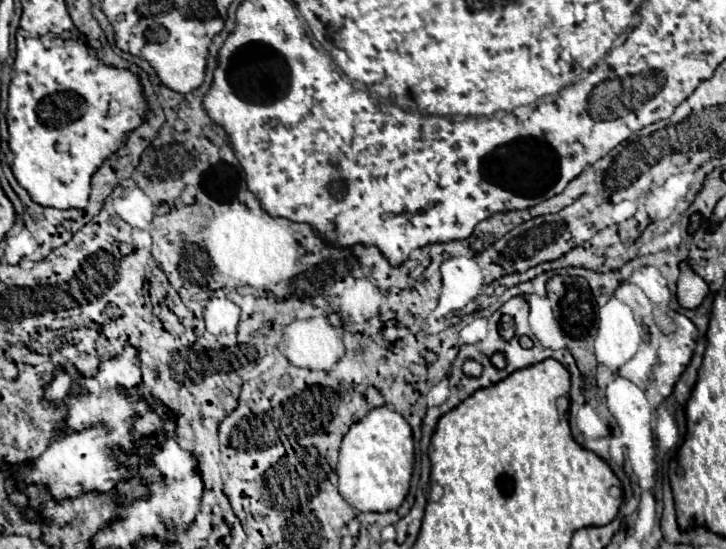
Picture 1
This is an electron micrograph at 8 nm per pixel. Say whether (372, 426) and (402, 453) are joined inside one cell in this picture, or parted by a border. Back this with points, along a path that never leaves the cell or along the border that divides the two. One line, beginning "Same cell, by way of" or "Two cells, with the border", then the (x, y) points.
Same cell, by way of (393, 445)

